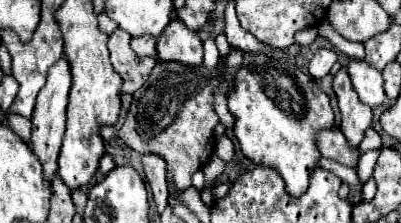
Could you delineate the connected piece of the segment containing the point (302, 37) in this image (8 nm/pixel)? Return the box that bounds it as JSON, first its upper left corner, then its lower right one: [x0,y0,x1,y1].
[294,27,318,47]

